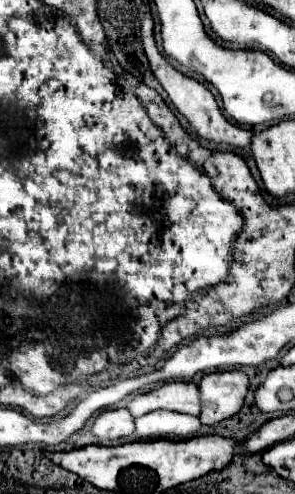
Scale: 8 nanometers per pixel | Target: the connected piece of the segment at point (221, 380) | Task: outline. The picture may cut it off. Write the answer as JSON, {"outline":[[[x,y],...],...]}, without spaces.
{"outline":[[[225,370],[205,374],[199,382],[201,390],[201,422],[217,424],[235,416],[249,390],[249,378],[241,370]]]}

